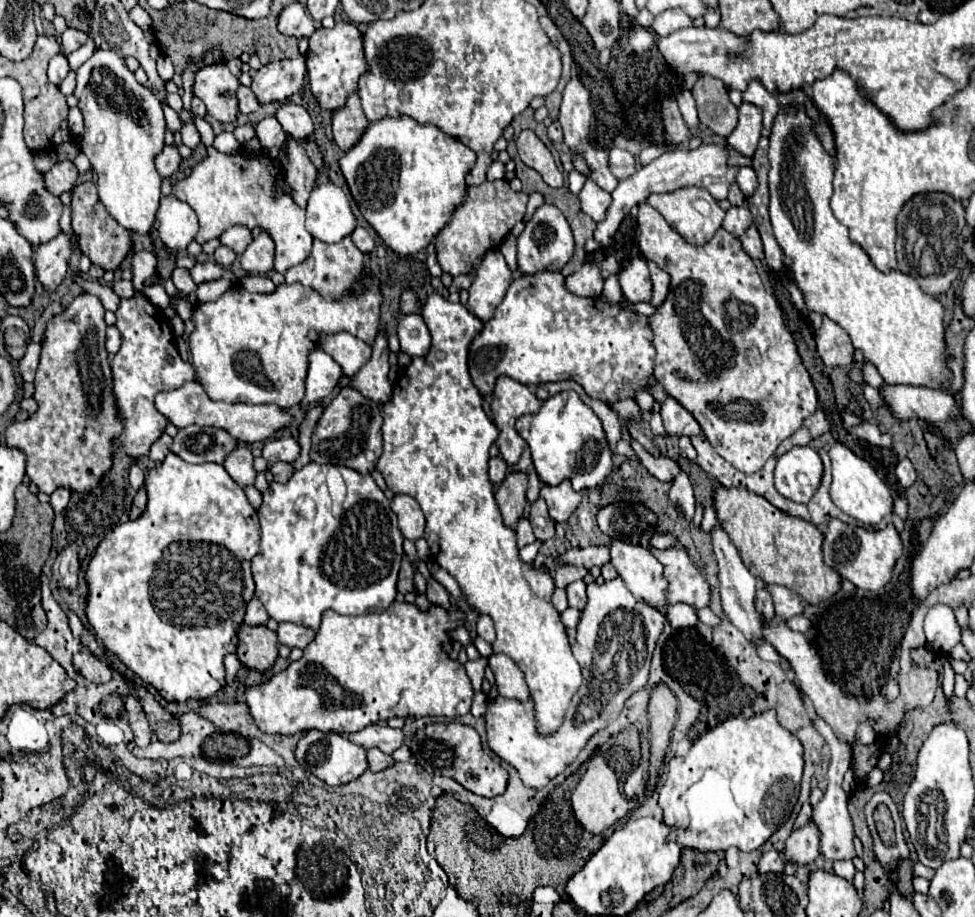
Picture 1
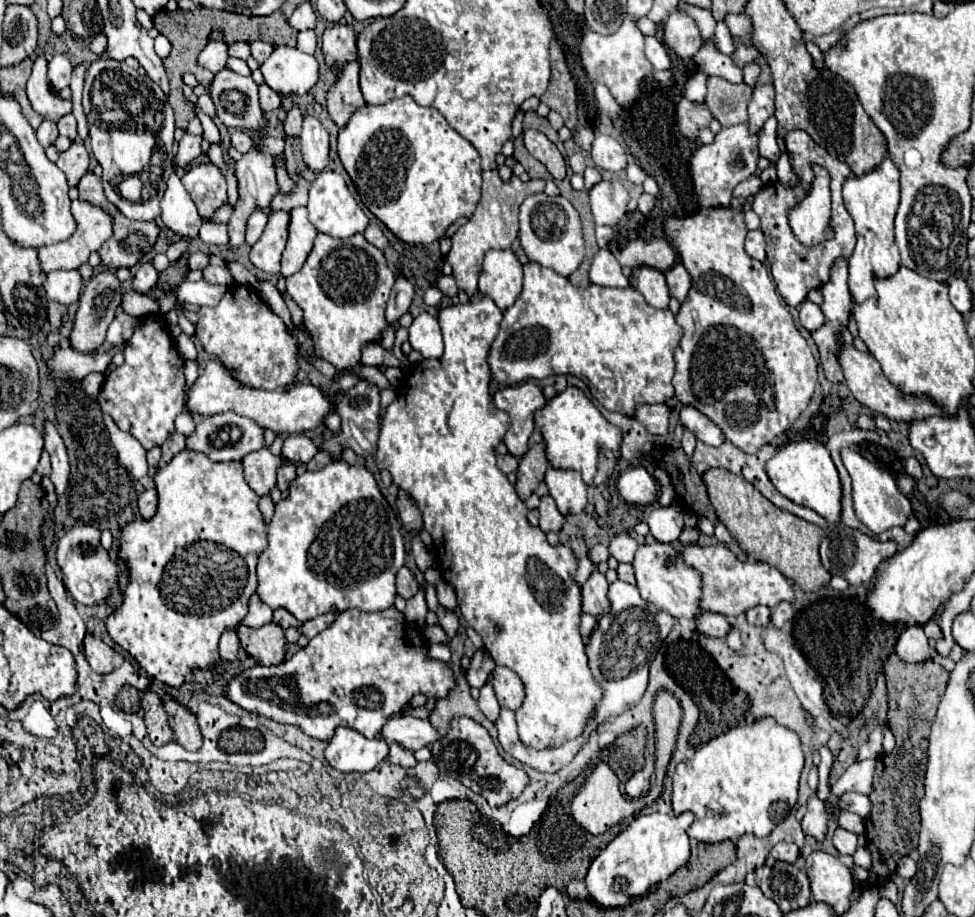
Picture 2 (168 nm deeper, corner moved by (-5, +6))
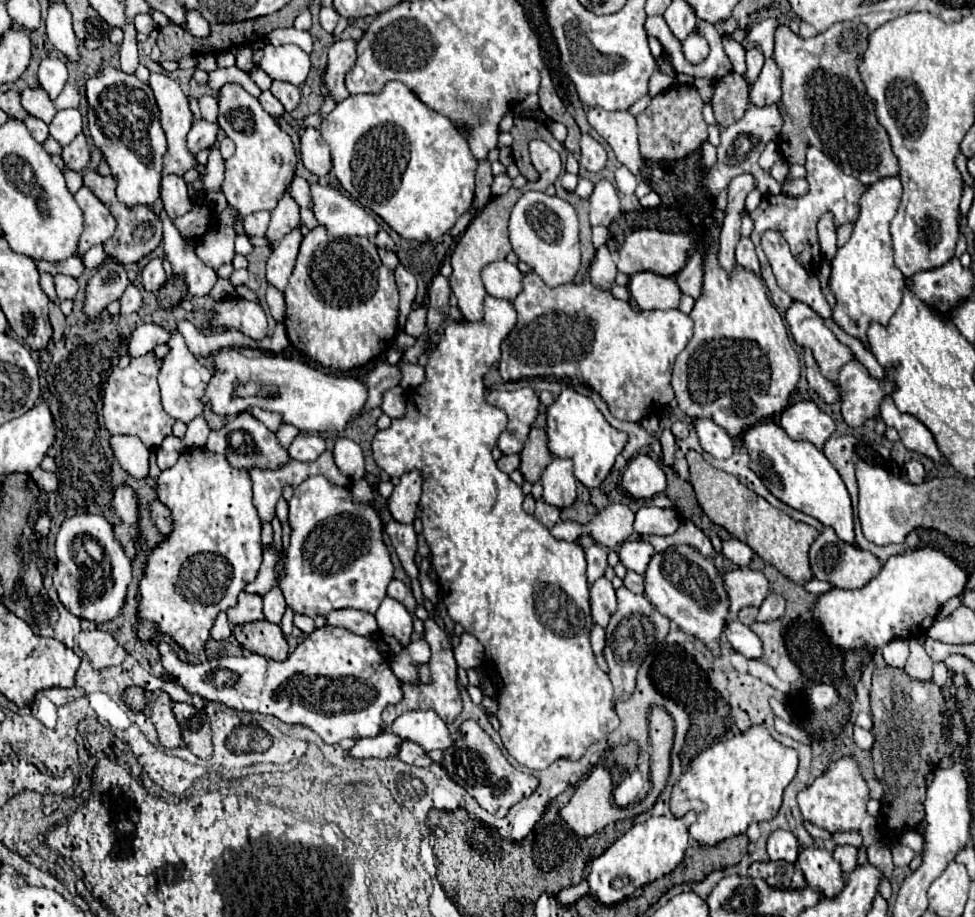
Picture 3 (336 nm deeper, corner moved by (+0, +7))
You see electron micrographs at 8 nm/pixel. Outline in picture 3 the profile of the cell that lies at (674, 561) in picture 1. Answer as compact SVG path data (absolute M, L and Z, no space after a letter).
M736 568L728 574L722 574L724 586L730 598L730 616L734 618L744 606L760 606L762 600L770 594L770 584L766 576L758 570Z

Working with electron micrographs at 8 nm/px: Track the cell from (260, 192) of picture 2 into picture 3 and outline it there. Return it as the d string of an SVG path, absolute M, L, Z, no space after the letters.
M238 84L222 86L218 104L218 124L236 144L234 156L226 160L226 176L222 184L222 192L228 204L232 204L242 216L258 210L274 210L294 178L296 148L292 138L260 106L260 102Z

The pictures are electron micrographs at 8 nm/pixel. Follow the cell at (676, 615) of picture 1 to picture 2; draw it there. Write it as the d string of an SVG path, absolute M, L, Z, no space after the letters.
M701 611L699 617L693 619L695 621L695 627L699 633L705 633L705 635L711 635L711 637L725 637L727 631L729 631L729 621L725 615L719 615L719 613L711 613L711 611Z

